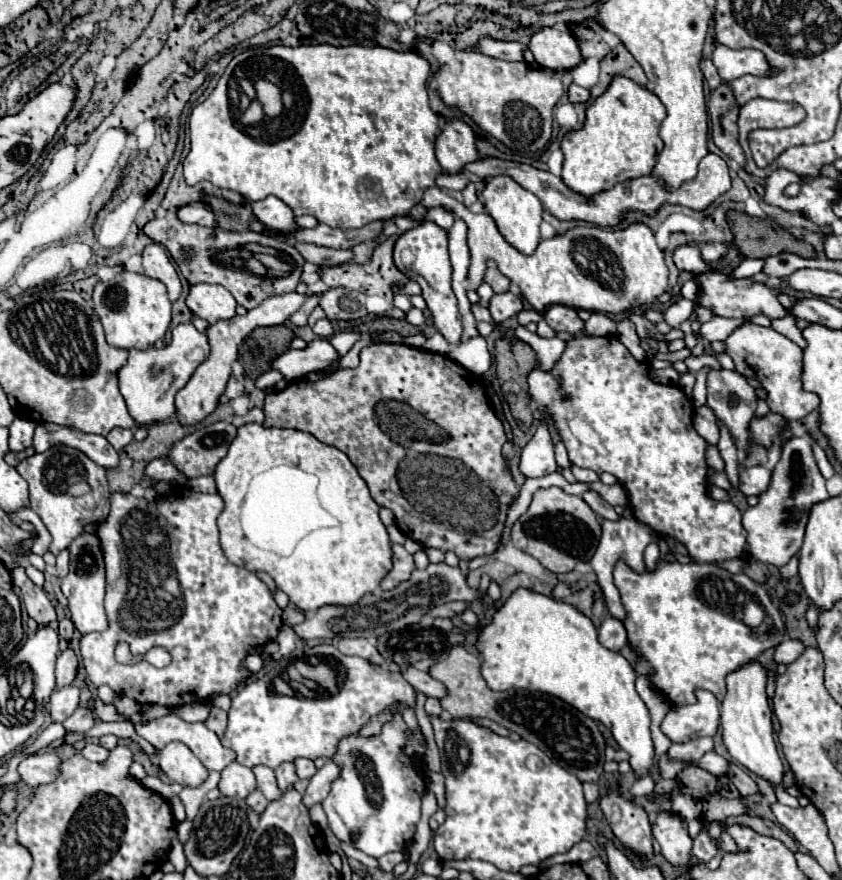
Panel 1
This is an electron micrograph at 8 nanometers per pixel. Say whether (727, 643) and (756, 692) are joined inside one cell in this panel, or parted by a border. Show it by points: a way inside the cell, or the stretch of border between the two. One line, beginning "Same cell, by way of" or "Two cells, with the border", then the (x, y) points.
Two cells, with the border (720, 702), (726, 695), (726, 678), (728, 674), (742, 669), (742, 666), (746, 666), (750, 662), (757, 661)

